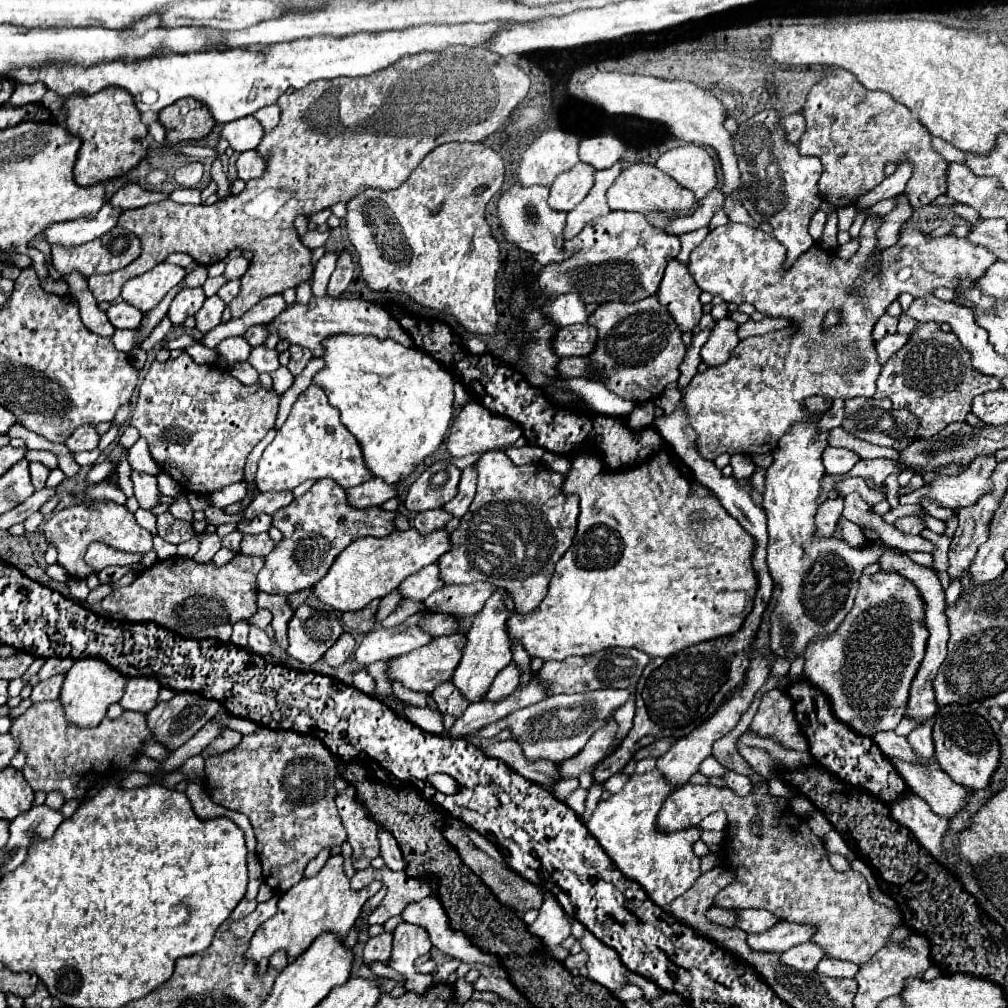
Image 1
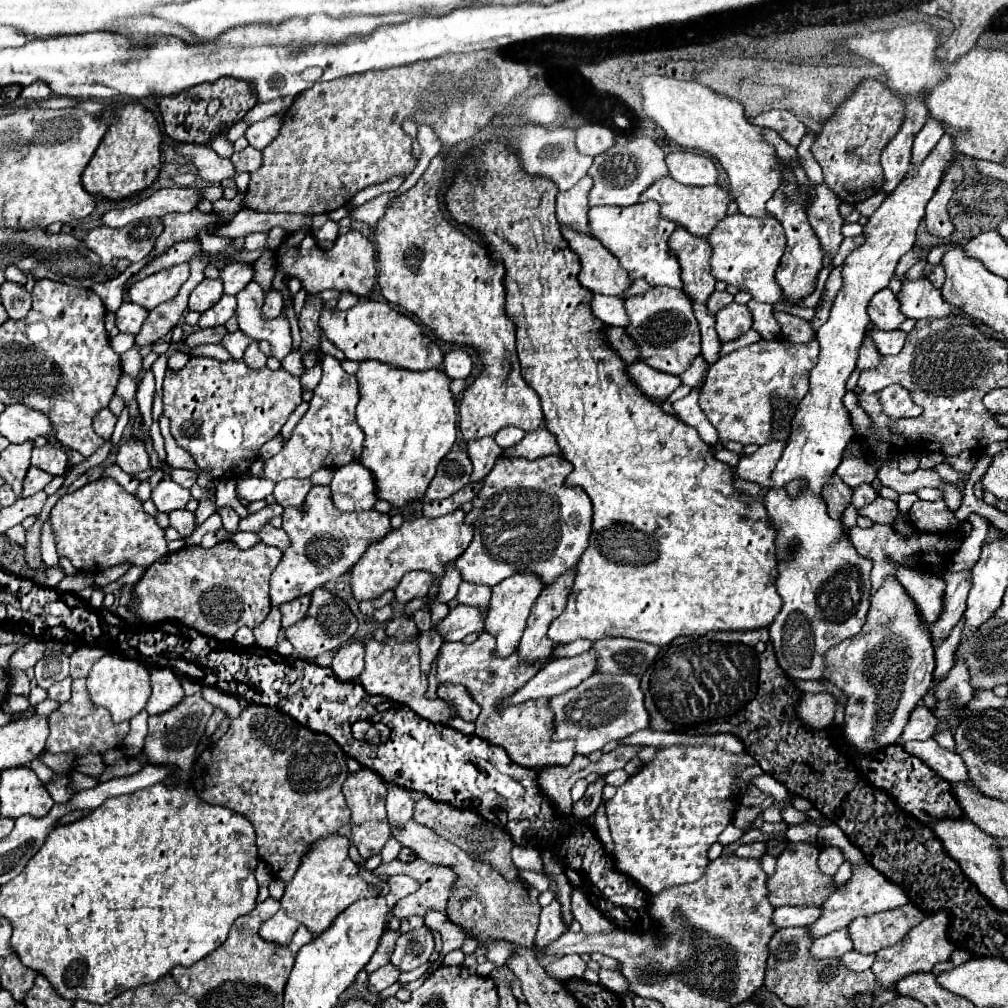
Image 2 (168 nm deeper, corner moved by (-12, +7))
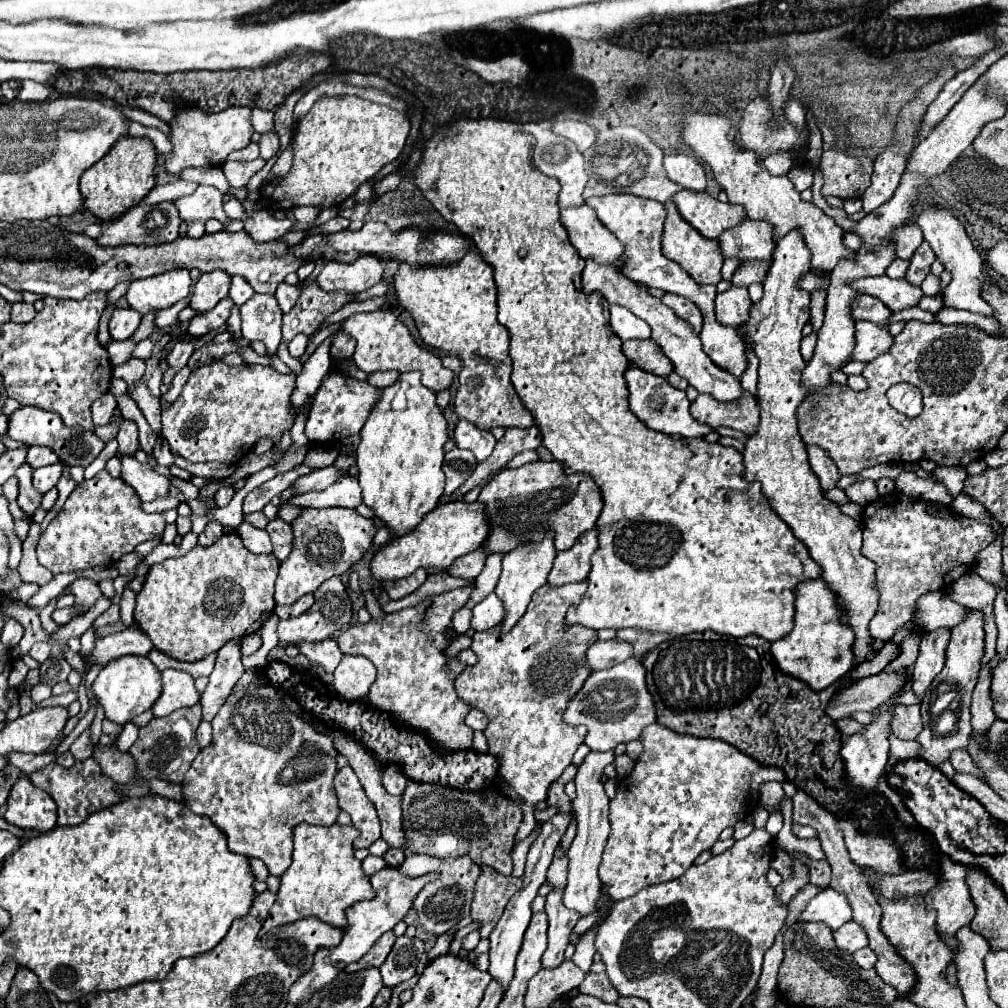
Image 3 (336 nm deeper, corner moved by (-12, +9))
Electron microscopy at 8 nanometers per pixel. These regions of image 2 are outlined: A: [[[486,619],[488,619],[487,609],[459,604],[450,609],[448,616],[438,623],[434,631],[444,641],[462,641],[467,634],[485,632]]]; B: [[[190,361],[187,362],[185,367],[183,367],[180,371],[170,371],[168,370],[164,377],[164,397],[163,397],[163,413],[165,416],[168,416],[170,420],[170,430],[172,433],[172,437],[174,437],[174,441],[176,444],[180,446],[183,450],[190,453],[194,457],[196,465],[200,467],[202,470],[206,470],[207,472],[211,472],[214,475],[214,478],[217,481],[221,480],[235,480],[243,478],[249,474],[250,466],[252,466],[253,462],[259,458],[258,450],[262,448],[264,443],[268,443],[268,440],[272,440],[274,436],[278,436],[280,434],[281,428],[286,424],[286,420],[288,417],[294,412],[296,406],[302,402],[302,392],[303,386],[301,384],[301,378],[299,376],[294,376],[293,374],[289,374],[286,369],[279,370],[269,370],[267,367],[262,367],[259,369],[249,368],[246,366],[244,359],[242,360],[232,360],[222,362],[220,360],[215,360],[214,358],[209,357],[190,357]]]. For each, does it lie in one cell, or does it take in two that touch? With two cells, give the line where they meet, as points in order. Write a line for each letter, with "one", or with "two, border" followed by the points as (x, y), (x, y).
A: one
B: one

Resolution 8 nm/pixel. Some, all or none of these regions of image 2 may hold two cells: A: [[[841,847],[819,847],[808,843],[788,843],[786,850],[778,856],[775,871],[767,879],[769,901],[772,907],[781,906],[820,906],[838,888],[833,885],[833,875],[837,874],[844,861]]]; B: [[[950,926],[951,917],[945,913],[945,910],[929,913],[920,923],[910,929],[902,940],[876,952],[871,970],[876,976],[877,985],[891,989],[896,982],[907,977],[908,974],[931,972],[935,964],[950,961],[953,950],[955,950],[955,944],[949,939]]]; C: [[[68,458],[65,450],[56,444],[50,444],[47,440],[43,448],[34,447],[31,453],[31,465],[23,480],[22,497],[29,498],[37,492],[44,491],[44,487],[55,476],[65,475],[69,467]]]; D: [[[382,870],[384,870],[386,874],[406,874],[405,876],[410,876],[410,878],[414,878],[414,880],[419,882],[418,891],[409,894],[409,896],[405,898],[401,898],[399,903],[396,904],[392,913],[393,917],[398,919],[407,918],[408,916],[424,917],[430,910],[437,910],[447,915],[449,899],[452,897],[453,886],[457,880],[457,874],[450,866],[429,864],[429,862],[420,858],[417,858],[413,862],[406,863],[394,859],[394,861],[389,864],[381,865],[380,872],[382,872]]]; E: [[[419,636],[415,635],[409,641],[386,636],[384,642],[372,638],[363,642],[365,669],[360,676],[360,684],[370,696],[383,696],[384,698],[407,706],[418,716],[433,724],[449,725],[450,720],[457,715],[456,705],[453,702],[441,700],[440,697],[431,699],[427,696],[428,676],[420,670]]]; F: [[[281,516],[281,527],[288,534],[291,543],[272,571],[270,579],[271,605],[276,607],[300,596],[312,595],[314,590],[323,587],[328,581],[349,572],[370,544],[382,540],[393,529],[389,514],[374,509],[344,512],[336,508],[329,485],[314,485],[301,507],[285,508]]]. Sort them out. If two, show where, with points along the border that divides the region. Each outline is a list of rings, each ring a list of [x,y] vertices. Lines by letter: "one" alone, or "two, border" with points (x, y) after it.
A: two, border (822, 848), (818, 854), (817, 866), (823, 873), (832, 876)
B: one
C: two, border (30, 465), (39, 467), (54, 476)
D: one
E: one
F: one

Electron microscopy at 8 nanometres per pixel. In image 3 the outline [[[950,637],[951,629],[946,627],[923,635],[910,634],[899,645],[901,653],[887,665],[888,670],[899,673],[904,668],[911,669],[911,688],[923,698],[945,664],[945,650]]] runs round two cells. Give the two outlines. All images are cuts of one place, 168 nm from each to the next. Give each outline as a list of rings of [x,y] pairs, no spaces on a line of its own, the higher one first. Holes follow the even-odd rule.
[[[946,627],[921,635],[920,654],[911,669],[911,688],[921,698],[945,664],[945,650],[950,637],[951,629]]]
[[[910,634],[899,645],[900,655],[893,659],[887,666],[888,670],[899,673],[904,668],[912,669],[918,658],[921,635]]]

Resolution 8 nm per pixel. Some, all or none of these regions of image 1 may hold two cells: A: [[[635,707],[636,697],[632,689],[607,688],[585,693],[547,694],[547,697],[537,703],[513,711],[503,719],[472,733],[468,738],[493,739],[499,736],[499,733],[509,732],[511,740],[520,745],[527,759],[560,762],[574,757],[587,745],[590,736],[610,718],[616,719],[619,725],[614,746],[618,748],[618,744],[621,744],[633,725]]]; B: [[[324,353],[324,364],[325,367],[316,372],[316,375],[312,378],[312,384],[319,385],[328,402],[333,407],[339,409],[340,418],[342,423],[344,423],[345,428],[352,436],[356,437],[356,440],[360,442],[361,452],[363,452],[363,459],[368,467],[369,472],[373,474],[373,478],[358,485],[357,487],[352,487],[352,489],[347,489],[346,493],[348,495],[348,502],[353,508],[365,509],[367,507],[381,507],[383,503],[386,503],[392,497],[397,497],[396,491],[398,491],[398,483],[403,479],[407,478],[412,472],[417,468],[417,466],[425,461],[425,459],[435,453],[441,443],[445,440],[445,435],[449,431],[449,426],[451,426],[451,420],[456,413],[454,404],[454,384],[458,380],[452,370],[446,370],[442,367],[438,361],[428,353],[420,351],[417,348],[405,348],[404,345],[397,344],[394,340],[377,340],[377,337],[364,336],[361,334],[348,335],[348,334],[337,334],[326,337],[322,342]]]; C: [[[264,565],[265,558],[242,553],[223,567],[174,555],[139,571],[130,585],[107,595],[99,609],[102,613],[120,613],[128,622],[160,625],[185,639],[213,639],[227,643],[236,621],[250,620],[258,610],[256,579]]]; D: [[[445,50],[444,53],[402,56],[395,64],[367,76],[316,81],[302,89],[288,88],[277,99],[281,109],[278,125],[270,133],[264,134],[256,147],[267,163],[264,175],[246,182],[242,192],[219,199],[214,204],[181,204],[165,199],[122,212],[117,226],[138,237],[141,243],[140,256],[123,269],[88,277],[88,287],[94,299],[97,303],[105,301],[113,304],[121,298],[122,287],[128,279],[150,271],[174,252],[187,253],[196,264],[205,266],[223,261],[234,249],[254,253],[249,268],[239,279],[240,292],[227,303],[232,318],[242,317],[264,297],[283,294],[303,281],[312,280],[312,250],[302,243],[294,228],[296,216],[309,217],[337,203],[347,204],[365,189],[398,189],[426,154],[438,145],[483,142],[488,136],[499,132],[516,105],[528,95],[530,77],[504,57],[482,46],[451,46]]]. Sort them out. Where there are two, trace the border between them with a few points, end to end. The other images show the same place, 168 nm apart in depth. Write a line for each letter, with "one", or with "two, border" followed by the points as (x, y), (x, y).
A: two, border (632, 690), (628, 698), (613, 713), (613, 717)
B: two, border (373, 476), (379, 476), (389, 483), (397, 484)
C: one
D: one

